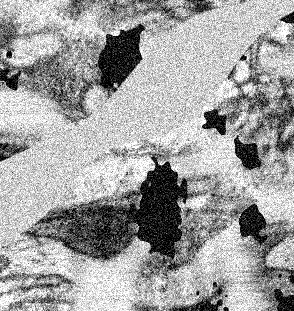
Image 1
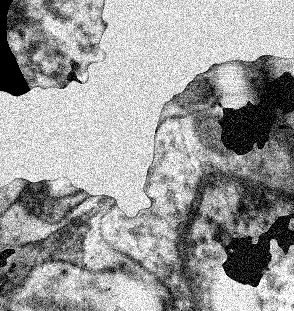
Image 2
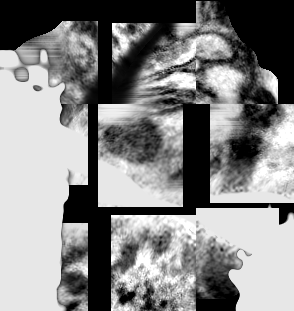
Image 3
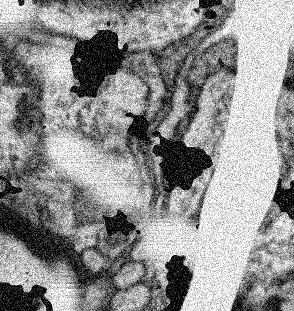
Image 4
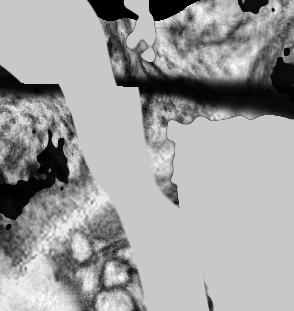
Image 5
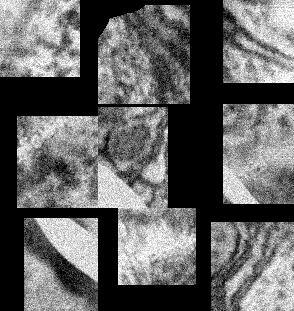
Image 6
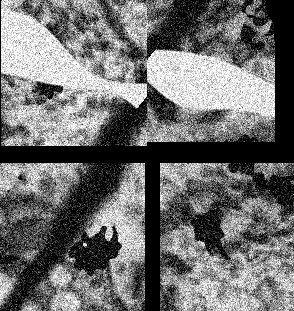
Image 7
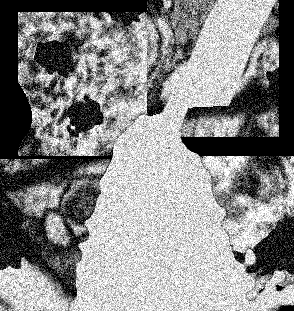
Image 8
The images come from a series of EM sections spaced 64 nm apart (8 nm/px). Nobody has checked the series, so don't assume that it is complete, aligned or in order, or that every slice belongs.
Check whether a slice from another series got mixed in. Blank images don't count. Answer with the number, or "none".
1

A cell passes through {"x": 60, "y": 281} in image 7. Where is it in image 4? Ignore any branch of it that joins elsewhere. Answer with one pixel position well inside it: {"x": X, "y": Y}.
{"x": 132, "y": 272}

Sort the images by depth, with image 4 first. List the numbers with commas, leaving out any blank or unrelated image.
4, 6, 3, 2, 5, 8, 7

